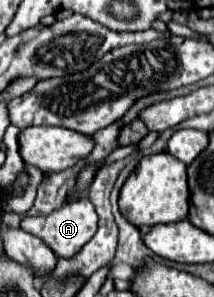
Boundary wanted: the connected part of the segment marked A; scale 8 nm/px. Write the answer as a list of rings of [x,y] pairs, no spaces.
[[[77,199],[71,203],[65,203],[61,209],[49,213],[47,217],[23,217],[21,227],[39,239],[43,239],[59,257],[71,257],[75,251],[79,251],[97,231],[97,221],[99,217],[95,215],[95,207],[89,199]]]

